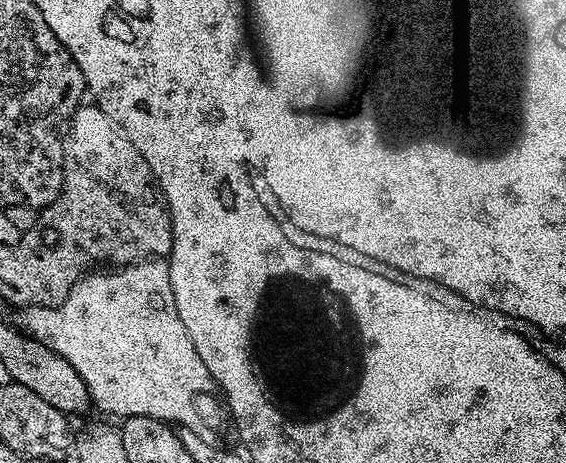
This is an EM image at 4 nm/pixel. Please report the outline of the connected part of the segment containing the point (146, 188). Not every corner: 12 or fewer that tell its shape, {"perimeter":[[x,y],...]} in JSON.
{"perimeter":[[80,105],[63,189],[31,237],[75,237],[83,265],[163,259],[171,216],[148,164]]}

